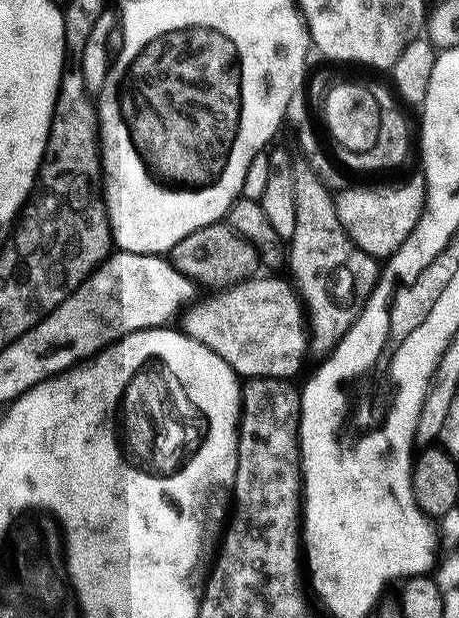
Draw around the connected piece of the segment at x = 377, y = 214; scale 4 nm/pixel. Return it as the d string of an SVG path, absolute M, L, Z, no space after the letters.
M415 175L412 181L404 185L387 185L384 189L366 189L359 185L338 190L335 193L337 219L349 235L349 239L361 251L376 259L392 257L409 235L423 214L423 204L427 202L427 181L421 175Z

